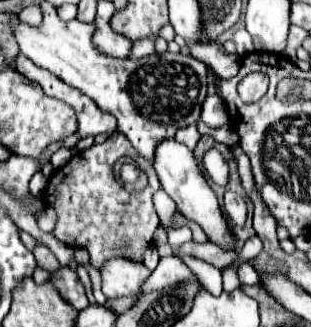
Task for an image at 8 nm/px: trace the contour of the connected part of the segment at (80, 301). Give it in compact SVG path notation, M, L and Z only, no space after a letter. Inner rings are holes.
M59 268L53 276L51 282L57 286L57 290L61 292L61 296L75 308L75 310L83 310L89 306L87 294L85 294L85 286L81 284L79 276L75 270L71 268Z

